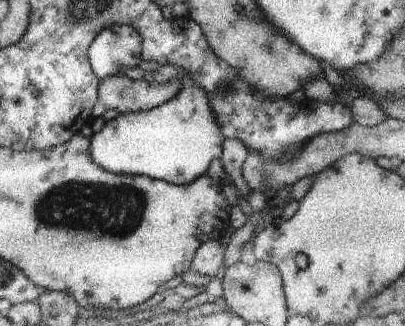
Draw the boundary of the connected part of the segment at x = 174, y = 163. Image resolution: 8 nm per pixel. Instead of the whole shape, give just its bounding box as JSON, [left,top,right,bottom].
[91,64,224,186]

